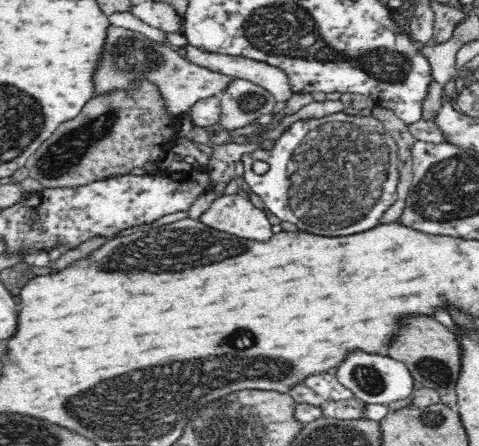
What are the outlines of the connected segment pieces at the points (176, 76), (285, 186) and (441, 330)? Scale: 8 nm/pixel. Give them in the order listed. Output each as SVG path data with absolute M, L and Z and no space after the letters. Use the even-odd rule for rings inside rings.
M114 25L106 28L106 44L102 46L100 60L94 68L92 98L106 96L114 90L134 90L136 84L147 80L157 88L165 114L181 118L195 102L212 95L219 96L230 79L225 74L212 72L190 62L180 50L169 44L158 43L138 31Z
M344 111L332 113L325 115L321 118L308 118L308 119L299 119L295 122L292 122L288 128L286 128L278 138L272 140L272 147L268 147L264 149L264 147L256 147L253 151L246 152L242 157L242 164L244 167L243 179L246 184L249 186L249 190L252 193L258 195L264 205L266 205L266 209L268 209L272 214L276 215L280 222L289 222L296 227L300 228L302 232L308 232L308 234L316 234L316 236L348 236L348 234L358 234L358 232L366 232L366 230L370 230L370 228L374 228L376 226L376 222L381 219L383 214L393 206L393 204L397 201L398 194L396 190L398 190L398 182L400 180L400 172L398 171L398 146L392 136L388 132L386 132L386 128L384 128L384 124L373 117L364 116L364 115L348 115L344 113ZM256 160L262 160L262 162L266 162L269 166L269 170L264 174L256 174L252 169L252 164L256 162Z
M424 314L400 316L398 330L394 332L390 344L383 352L390 358L398 359L405 364L412 378L422 382L424 387L432 387L440 395L441 402L454 409L457 408L457 392L455 384L459 375L461 352L456 337L446 326Z

